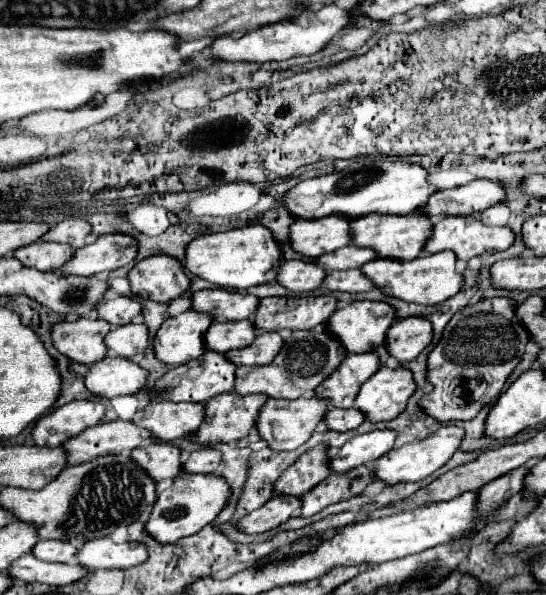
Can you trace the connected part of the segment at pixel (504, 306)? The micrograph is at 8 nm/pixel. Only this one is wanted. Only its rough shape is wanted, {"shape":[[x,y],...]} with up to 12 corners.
{"shape":[[511,299],[453,315],[417,401],[443,423],[499,397],[529,335]]}

